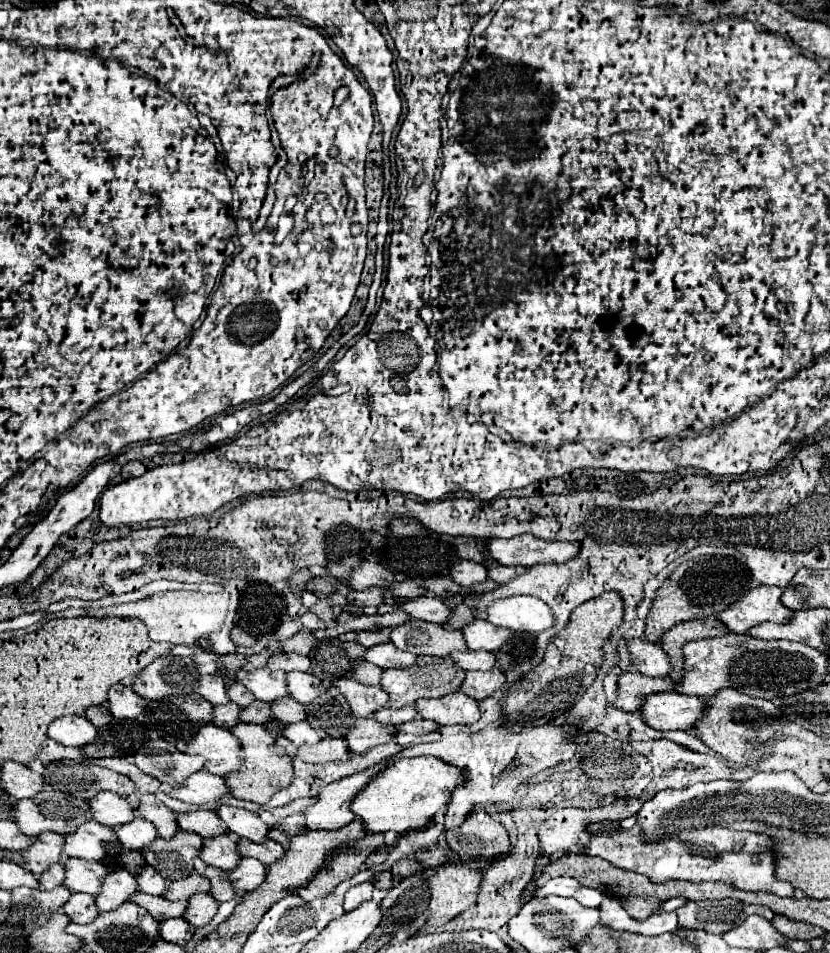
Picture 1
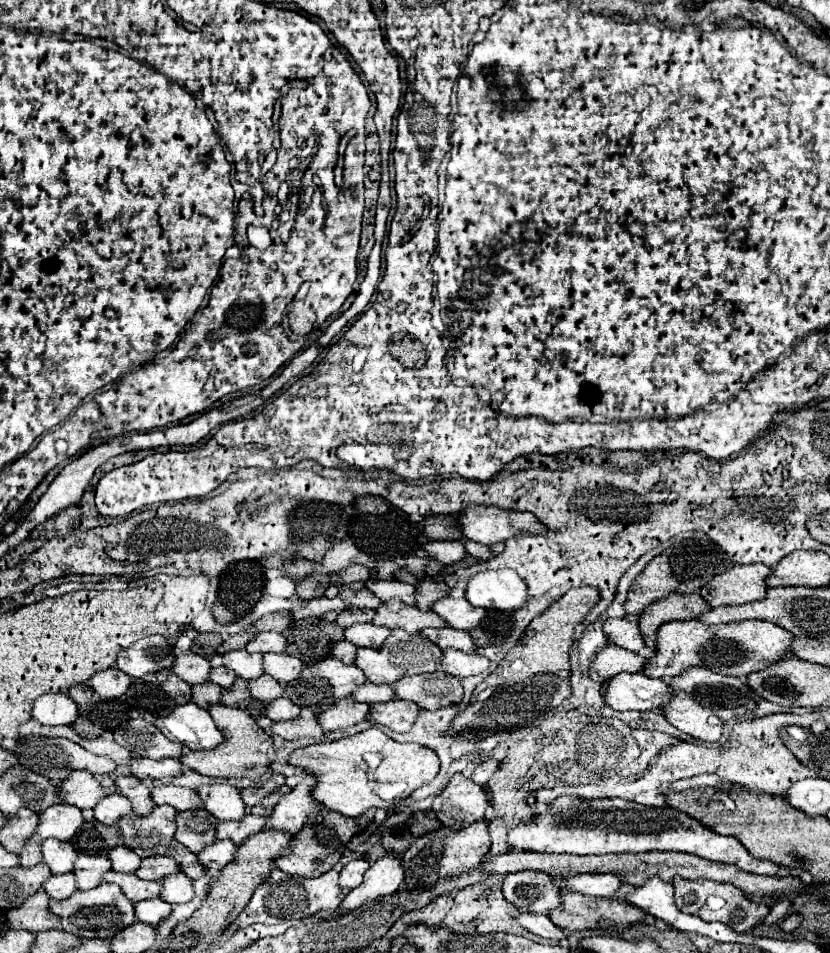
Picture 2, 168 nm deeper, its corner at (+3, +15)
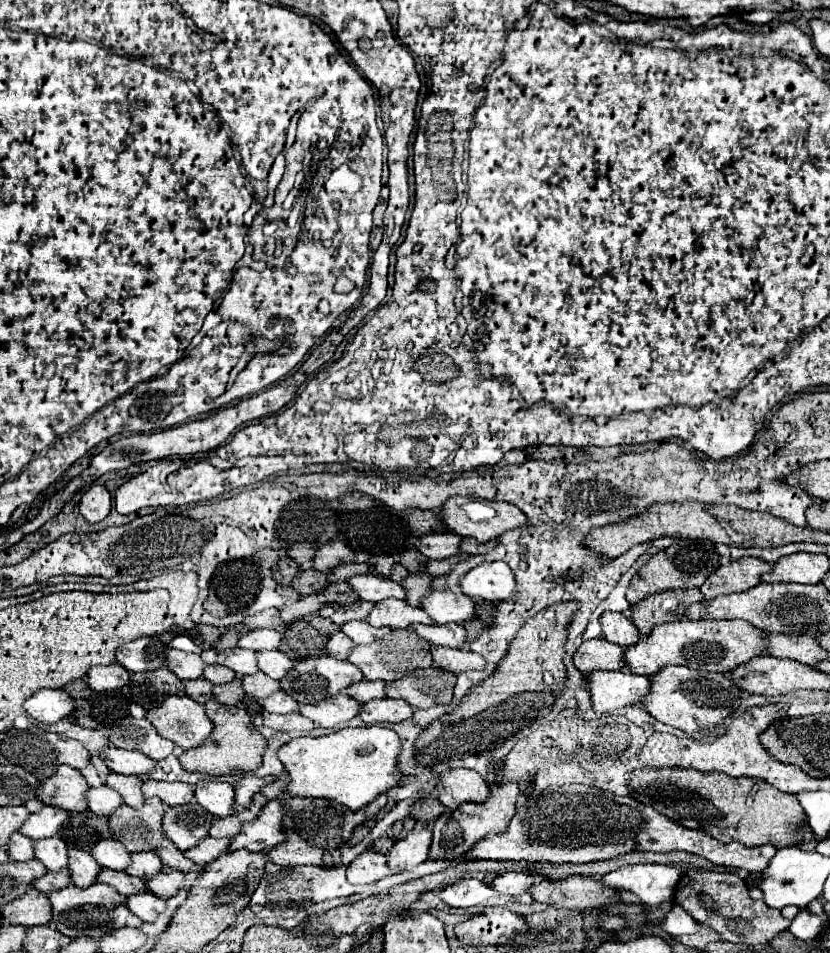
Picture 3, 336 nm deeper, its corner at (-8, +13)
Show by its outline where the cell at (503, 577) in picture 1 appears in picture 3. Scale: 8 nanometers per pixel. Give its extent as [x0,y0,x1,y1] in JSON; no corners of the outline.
[459,538,497,554]

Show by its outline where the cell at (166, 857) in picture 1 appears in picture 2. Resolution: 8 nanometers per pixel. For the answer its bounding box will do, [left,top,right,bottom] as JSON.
[120,806,176,856]

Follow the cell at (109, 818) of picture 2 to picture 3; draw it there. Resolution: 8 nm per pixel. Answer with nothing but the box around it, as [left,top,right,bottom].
[87,786,123,816]

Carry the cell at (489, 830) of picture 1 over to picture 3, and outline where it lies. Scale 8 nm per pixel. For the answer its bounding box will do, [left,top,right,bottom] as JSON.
[437,768,489,810]

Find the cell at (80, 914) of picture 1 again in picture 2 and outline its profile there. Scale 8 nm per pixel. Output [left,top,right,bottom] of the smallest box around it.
[44,872,76,900]

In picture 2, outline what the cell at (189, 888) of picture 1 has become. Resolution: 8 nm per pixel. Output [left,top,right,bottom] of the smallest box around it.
[136,856,182,882]

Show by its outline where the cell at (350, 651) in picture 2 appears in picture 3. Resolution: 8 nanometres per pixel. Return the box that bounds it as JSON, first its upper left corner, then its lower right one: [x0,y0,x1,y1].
[327,632,355,658]

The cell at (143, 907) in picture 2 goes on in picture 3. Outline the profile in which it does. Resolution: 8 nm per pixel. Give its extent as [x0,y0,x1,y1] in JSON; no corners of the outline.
[125,892,165,922]

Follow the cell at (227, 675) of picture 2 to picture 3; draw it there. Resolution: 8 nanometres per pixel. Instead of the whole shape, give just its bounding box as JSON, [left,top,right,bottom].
[203,664,235,684]

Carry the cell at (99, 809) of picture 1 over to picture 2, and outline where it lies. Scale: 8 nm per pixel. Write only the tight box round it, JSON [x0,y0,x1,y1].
[60,772,108,810]

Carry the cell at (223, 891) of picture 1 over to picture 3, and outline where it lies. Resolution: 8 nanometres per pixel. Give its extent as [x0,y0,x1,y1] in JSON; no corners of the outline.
[155,838,195,872]

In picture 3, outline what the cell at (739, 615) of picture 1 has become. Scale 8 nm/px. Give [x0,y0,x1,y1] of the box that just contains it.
[699,556,771,598]

